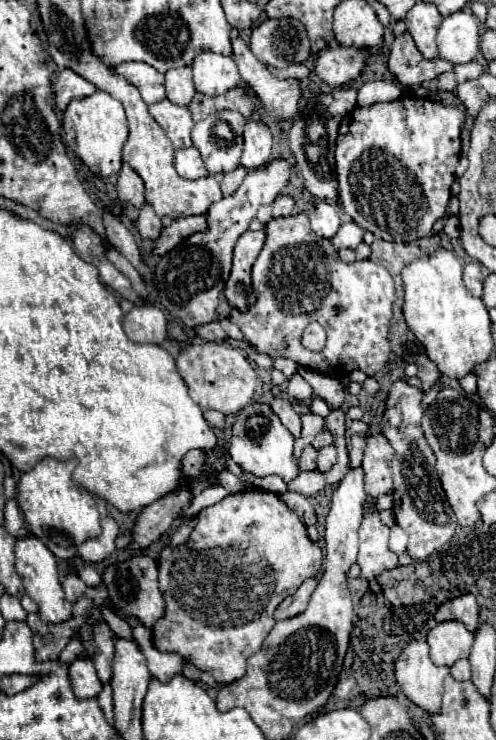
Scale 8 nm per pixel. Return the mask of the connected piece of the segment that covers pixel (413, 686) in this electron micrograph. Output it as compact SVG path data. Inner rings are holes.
M426 641L408 643L394 661L394 677L400 691L428 713L440 711L442 681L448 673L448 667L432 663Z

